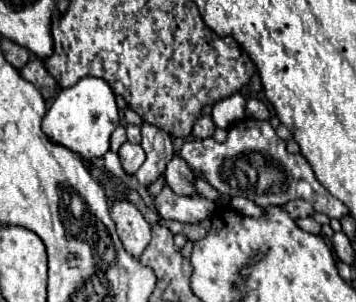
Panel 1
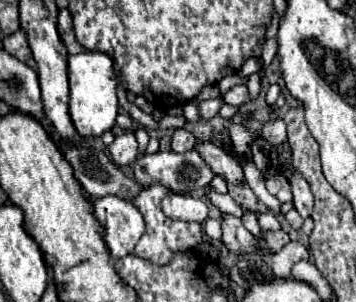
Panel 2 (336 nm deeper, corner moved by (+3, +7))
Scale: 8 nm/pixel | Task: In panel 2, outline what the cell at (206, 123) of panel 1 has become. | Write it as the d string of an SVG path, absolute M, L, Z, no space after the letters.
M184 128L174 130L174 134L172 134L172 150L174 152L188 152L194 146L196 146L196 138L192 132L188 132Z

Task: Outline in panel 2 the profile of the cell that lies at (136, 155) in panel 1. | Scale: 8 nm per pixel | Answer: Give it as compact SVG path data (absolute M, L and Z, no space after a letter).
M132 132L120 134L114 138L114 142L110 144L110 156L114 160L114 164L124 166L124 164L132 164L138 158L138 142L136 136Z

